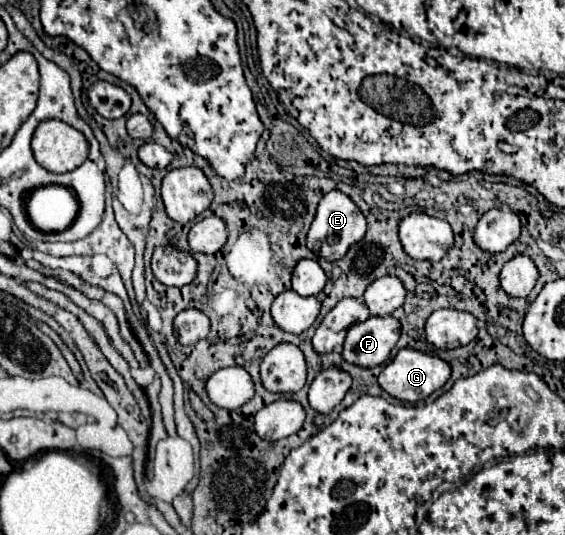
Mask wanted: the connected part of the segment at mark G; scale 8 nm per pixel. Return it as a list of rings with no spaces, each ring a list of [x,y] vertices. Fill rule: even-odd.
[[[402,348],[396,354],[394,362],[386,364],[384,370],[380,372],[378,384],[392,398],[398,398],[402,402],[420,402],[420,400],[428,398],[432,392],[436,392],[438,388],[442,388],[448,378],[450,378],[450,366],[444,360],[440,360],[438,356],[430,356],[426,352],[418,352],[418,350],[410,350],[410,348]]]

